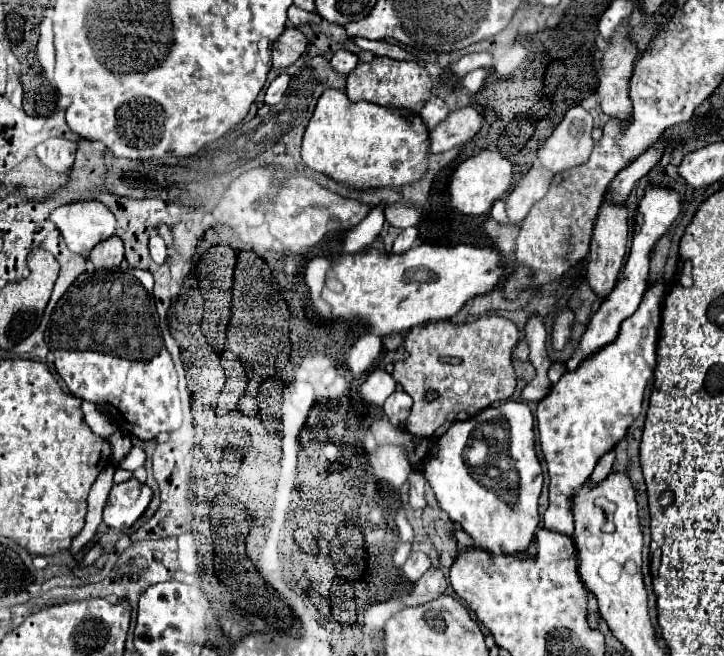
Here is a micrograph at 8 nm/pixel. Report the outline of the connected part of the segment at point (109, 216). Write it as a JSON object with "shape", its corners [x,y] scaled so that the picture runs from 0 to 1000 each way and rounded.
{"shape":[[[98,306],[70,322],[70,337],[84,352],[93,377],[112,392],[159,355],[159,328],[140,306]]]}

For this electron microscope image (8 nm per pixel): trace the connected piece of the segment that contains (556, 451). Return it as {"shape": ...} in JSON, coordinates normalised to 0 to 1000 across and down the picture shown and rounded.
{"shape":[[[910,425],[888,450],[883,471],[860,489],[849,520],[811,544],[800,563],[783,566],[772,584],[761,590],[758,602],[744,611],[739,636],[744,648],[747,688],[758,715],[758,773],[750,785],[753,806],[780,816],[791,813],[786,758],[814,730],[827,697],[863,666],[866,651],[885,630],[894,581],[907,559],[907,520],[919,450],[921,431]]]}

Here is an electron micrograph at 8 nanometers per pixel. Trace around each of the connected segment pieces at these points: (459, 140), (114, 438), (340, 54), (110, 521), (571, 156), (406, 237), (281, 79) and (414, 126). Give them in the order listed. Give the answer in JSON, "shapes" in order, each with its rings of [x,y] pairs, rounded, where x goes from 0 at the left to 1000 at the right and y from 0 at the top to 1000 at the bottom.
{"shapes":[[[[653,163],[626,169],[598,203],[595,203],[595,233],[609,233],[651,215],[664,197],[664,175]]],[[[159,657],[148,672],[151,672],[153,688],[156,688],[156,703],[164,703],[164,697],[173,697],[184,681],[181,666],[175,660],[167,660],[167,657]]],[[[468,75],[460,87],[457,87],[457,99],[460,105],[465,105],[468,111],[482,111],[485,105],[490,105],[493,99],[493,84],[479,78],[479,75]]],[[[181,727],[173,736],[156,739],[151,764],[142,776],[142,797],[153,806],[178,806],[203,776],[211,748]]],[[[805,163],[783,169],[764,206],[750,218],[742,239],[747,252],[764,264],[775,264],[805,252],[819,230],[819,178]]],[[[565,346],[565,349],[559,349],[559,352],[546,364],[546,370],[543,370],[543,383],[546,383],[546,386],[557,386],[557,383],[562,383],[562,380],[570,377],[570,370],[576,367],[576,358],[579,358],[579,349],[576,349],[576,346]]],[[[388,111],[383,120],[377,120],[377,123],[372,127],[369,139],[366,139],[366,160],[372,160],[372,163],[383,160],[383,157],[388,154],[396,130],[399,130],[399,114],[396,114],[396,111]]],[[[452,136],[424,188],[416,239],[424,255],[490,288],[551,285],[590,261],[593,203],[576,172],[507,154],[485,157],[477,139]]]]}

